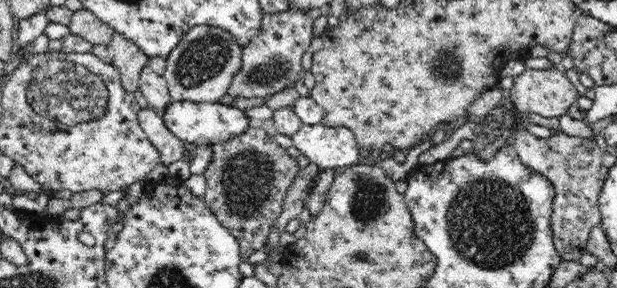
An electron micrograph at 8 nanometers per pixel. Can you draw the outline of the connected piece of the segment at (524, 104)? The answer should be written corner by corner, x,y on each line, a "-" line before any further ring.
526,68
519,76
513,79
513,88
510,100
514,110
526,116
529,113
540,114
545,118
558,118
569,110
577,100
578,93
568,80
564,70
558,69
532,69

